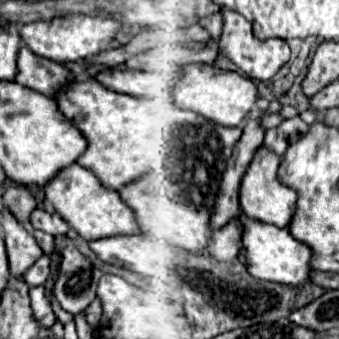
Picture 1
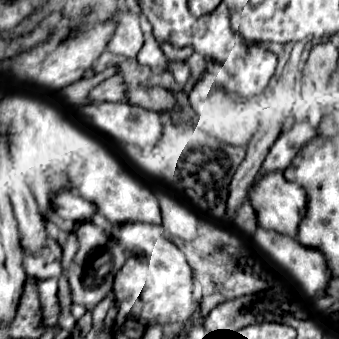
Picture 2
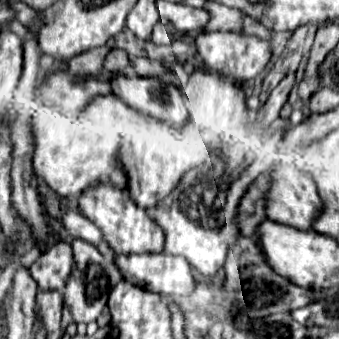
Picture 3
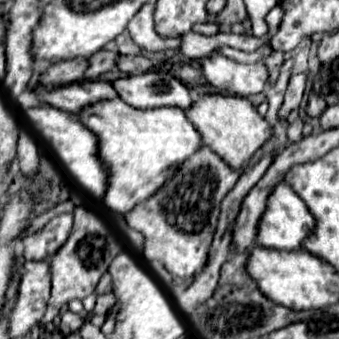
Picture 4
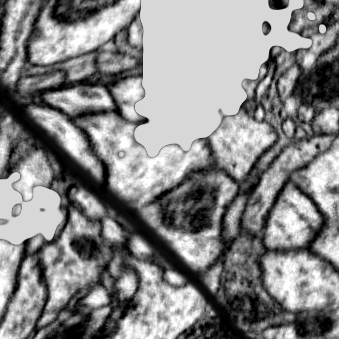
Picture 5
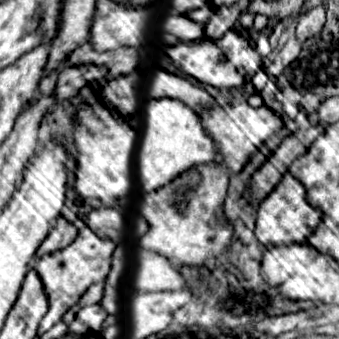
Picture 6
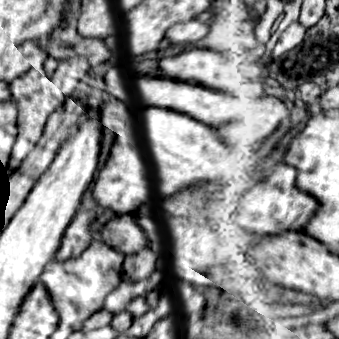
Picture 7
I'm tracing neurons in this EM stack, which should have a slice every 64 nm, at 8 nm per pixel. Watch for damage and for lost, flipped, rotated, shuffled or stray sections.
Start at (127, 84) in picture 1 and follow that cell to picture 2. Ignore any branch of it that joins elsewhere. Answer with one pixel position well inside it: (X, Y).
(125, 121)

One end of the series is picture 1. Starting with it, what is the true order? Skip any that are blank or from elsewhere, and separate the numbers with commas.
1, 2, 3, 4, 5, 6, 7

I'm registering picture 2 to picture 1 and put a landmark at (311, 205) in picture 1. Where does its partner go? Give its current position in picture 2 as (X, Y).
(318, 206)

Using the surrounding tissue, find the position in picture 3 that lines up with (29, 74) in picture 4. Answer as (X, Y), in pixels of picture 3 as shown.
(43, 69)

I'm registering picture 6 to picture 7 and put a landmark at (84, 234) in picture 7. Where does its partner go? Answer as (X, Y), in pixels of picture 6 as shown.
(78, 223)

